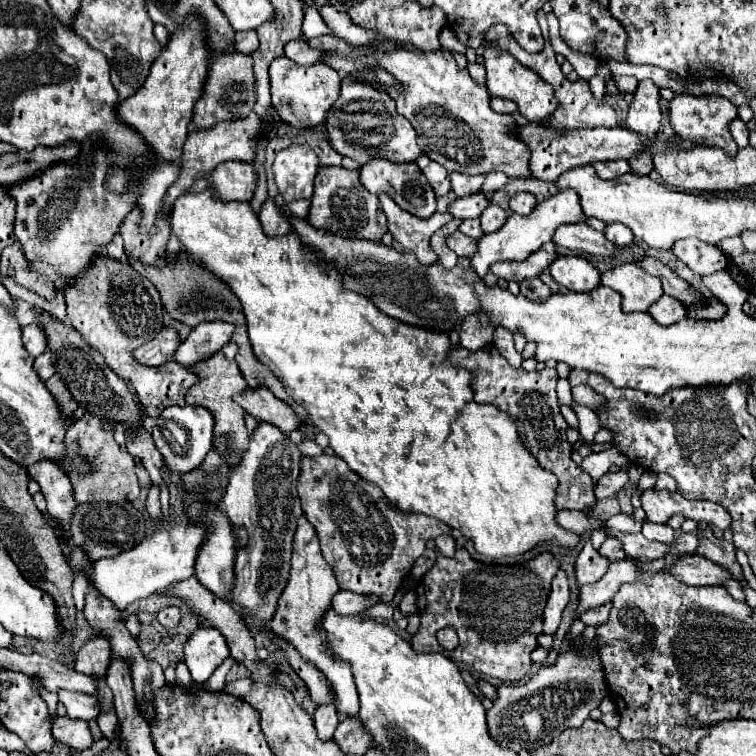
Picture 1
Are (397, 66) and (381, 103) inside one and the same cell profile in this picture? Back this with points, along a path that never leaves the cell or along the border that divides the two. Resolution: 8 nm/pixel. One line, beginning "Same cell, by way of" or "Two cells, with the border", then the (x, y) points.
Two cells, with the border (361, 81), (361, 83), (371, 84), (373, 87), (387, 92), (389, 97), (392, 97), (396, 103), (397, 113), (406, 117)

